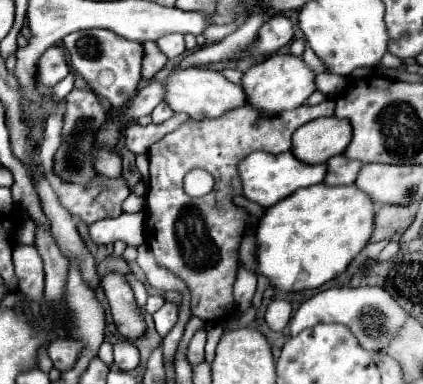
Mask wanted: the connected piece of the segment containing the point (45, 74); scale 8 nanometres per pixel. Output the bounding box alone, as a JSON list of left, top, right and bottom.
[38,46,68,84]

